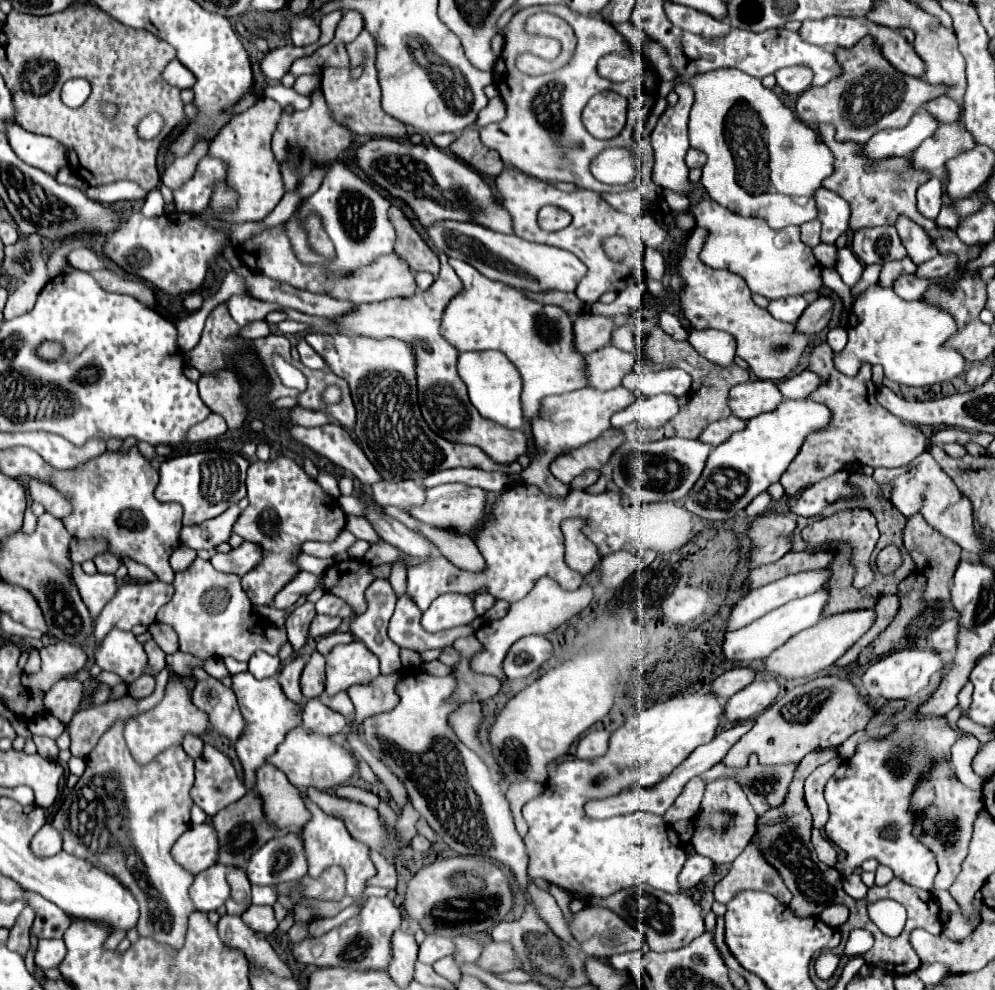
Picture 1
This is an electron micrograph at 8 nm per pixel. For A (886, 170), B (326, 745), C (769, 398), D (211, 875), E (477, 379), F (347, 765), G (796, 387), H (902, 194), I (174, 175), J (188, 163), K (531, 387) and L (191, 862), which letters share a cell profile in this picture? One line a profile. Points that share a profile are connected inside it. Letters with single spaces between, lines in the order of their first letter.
A H
B F
C
D
E
G
I J
K
L

